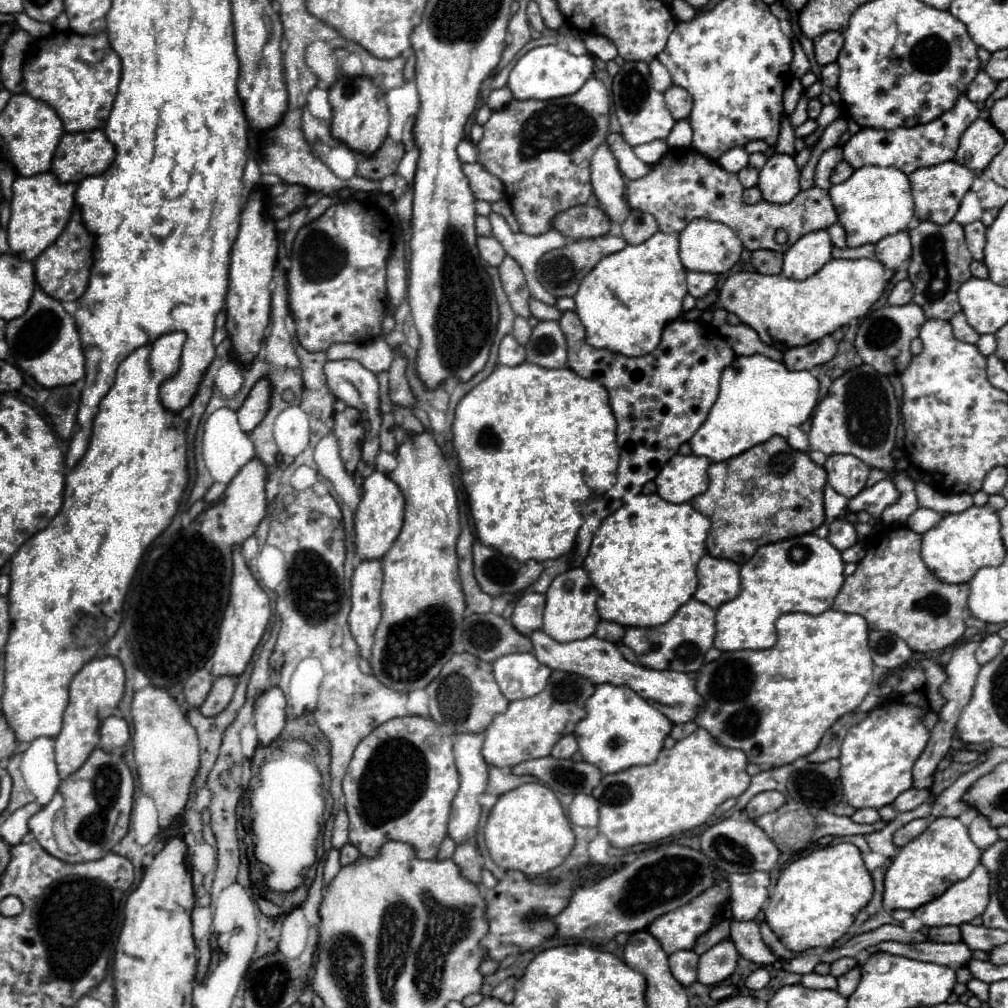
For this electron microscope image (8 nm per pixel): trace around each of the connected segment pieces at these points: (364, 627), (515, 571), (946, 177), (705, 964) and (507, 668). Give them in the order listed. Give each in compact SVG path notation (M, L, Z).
M362 560L352 574L352 612L348 624L356 644L360 646L362 658L370 658L374 644L374 632L380 622L380 590L382 590L382 562Z
M474 542L474 574L480 588L490 594L498 596L504 592L516 594L532 586L538 580L544 566L536 560L516 562L514 558L506 558L490 546Z
M942 162L924 170L916 170L910 176L910 186L912 186L912 196L916 202L916 218L918 220L930 220L936 224L948 224L954 214L958 212L958 206L964 198L964 194L970 190L974 172L968 170L966 166L960 166L958 162Z
M730 938L718 942L716 946L712 946L700 956L698 982L708 984L708 986L724 982L734 972L736 960L738 960L738 952L736 952L734 942Z
M532 652L508 654L498 658L492 666L494 678L510 702L540 694L552 674L552 670L540 664Z

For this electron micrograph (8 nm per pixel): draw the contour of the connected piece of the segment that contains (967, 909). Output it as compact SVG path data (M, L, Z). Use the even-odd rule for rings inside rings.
M978 864L966 880L956 882L942 896L916 908L912 914L918 916L928 928L966 924L980 916L988 906L988 886L988 872L982 864Z

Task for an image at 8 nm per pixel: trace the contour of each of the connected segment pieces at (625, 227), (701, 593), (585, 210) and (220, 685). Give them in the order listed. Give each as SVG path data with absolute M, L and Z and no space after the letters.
M632 210L628 214L628 218L622 222L622 238L628 244L642 244L654 232L658 232L658 224L652 218L652 214L644 214L644 212Z
M702 556L698 562L698 590L696 600L718 608L730 602L740 592L740 568L732 560Z
M584 204L584 206L574 206L564 214L558 214L554 218L554 228L572 240L596 238L608 234L610 218L602 208L592 208Z
M216 678L204 704L200 706L202 716L218 716L230 704L236 688L236 678Z

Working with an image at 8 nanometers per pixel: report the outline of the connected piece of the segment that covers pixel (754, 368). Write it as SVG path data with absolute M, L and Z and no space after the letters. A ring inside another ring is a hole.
M762 354L738 356L722 372L718 400L710 408L706 422L690 440L692 454L706 456L710 462L722 462L772 436L788 438L790 426L800 426L812 416L818 390L820 382L810 370L788 370L782 362Z

